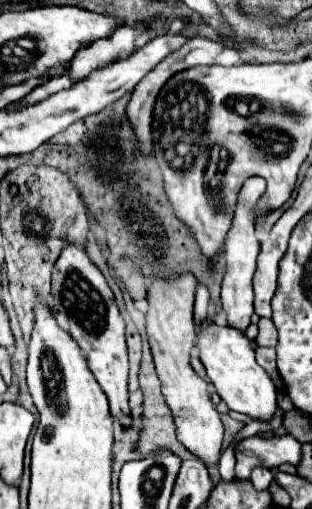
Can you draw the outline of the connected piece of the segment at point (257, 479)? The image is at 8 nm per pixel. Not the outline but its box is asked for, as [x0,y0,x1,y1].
[250,467,274,489]

